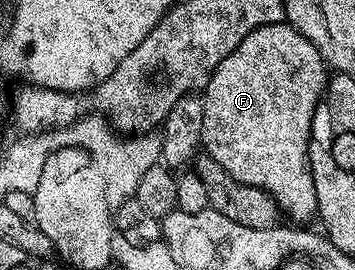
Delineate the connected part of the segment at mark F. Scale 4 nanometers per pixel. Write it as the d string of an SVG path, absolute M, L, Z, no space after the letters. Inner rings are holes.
M280 23L257 27L257 31L245 35L245 39L241 39L241 43L237 43L235 50L225 59L221 59L221 63L213 71L213 75L209 78L201 93L204 107L204 127L201 145L205 150L206 156L217 159L217 163L221 163L221 167L225 167L225 171L229 171L229 175L233 175L233 179L244 181L245 184L252 185L258 189L264 189L279 204L280 210L286 216L288 213L292 217L290 220L295 223L307 223L309 222L307 220L310 217L314 218L319 211L317 207L317 187L313 187L313 175L311 174L311 164L309 163L307 152L311 142L311 124L313 123L315 108L319 106L319 100L323 98L323 90L327 88L328 80L329 66L323 60L323 56L317 51L317 47L313 47L313 43L309 43L309 39L305 39L305 35L301 35L301 31L297 31L292 25Z

